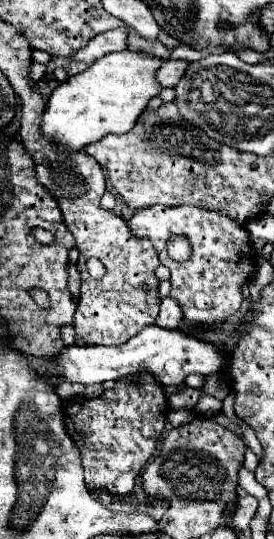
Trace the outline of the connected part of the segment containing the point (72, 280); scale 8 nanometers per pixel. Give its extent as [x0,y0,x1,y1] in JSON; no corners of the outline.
[68,263,80,301]

